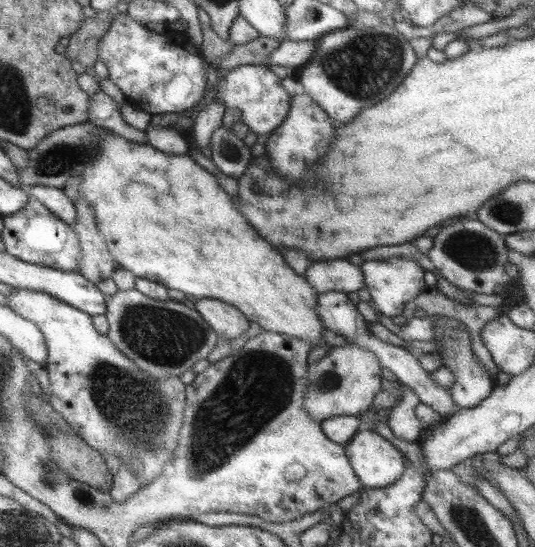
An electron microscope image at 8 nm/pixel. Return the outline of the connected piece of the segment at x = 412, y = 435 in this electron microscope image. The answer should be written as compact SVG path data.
M404 385L401 391L403 391L401 401L396 406L391 407L391 413L387 417L387 427L400 440L419 442L423 424L415 417L415 406L418 403L417 395Z

